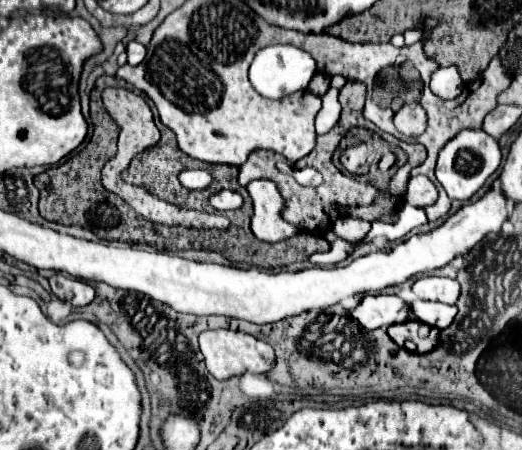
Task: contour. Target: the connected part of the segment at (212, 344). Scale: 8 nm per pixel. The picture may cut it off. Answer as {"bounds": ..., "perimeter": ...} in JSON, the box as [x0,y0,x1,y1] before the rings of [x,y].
{"bounds":[199,329,275,381],"perimeter":[[[217,329],[217,331],[203,331],[199,335],[199,347],[205,357],[209,373],[219,379],[227,381],[229,377],[239,377],[243,373],[267,373],[275,365],[275,353],[273,347],[253,335],[241,333],[241,331],[229,331],[229,329]]]}

